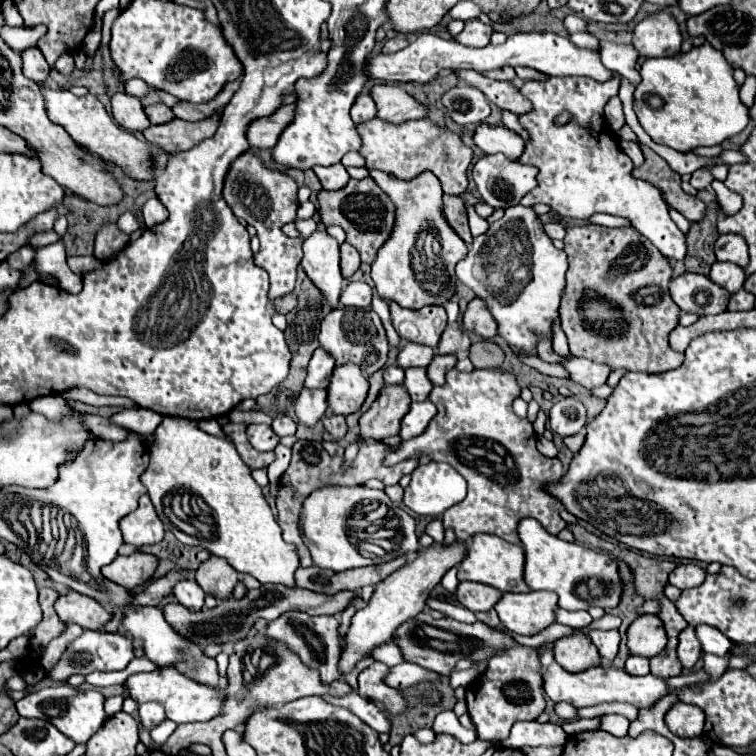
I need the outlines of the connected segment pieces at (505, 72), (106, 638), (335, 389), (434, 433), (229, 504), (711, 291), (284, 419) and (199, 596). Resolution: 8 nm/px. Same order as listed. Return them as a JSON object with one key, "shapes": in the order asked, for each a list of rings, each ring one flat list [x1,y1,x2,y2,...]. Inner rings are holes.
{"shapes":[[[503,66,503,68,497,68,497,70,483,72,483,76,493,78,493,80,513,80,515,78,515,70,509,68,509,66]],[[85,630,77,640,73,640,67,650,61,654,57,664,47,672,47,678,55,682,67,682,71,674,91,674,93,670,123,670,131,658,133,658,133,644,131,638,125,638,121,634,105,634,105,632,93,632]],[[345,364,333,370,331,384,327,388,327,402,333,414,353,414,361,408,367,398,369,380,357,366]],[[457,368,449,370,447,382,443,386,433,386,429,400,437,406,437,416,431,420,427,430,413,438,403,442,397,450,391,450,385,458,385,464,397,464,403,458,411,456,429,456,437,462,449,462,463,478,467,480,469,492,459,504,451,506,443,514,445,528,453,528,457,534,457,540,467,542,473,534,495,534,511,544,519,544,517,536,517,522,523,518,535,518,543,524,543,528,549,534,559,534,567,524,559,516,563,504,549,496,543,486,549,482,557,482,561,478,563,468,557,458,545,458,537,452,535,442,537,436,533,432,533,424,529,420,521,420,513,412,513,400,521,394,521,386,517,384,517,378,513,372,503,372,501,368,485,368,485,370,473,370,473,372,459,372]],[[165,416,153,436,155,444,151,446,151,464,141,476,141,482,145,482,151,502,165,528,171,530,179,542,187,546,203,546,211,554,225,558,237,572,249,574,261,584,283,584,295,588,293,574,299,568,299,554,293,544,287,544,281,538,281,528,275,522,261,488,253,480,249,466,241,462,235,446,225,438,205,434,193,420,173,416]],[[685,272,671,282,671,298,683,312,707,316,727,310,729,292,703,274]],[[279,416,273,420,273,430,277,436,289,436,289,434,295,434,295,422,289,418,289,416]],[[181,580,173,586,173,592,177,596,177,602,183,604,189,610,201,610,205,602,205,592,195,580]]]}

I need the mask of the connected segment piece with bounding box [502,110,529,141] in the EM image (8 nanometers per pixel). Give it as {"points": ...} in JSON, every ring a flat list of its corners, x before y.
{"points":[[502,110,502,122,505,127,509,128,510,130,516,132,520,135,525,141,529,139,529,135,518,121,518,116,509,112,508,110]]}

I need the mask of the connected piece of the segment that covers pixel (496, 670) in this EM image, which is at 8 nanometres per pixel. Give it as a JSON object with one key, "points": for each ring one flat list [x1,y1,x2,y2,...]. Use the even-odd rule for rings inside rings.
{"points":[[513,646,511,650,493,654,493,658,487,660,485,672,467,686,465,700,479,740,503,742,515,722,537,720,539,714,545,710,543,666,539,662,537,650]]}

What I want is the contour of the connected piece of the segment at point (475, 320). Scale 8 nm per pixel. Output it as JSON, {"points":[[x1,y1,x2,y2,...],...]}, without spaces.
{"points":[[473,298,469,302,463,314,463,326,479,338,493,338,497,334,497,322,491,318,491,312,481,298]]}

